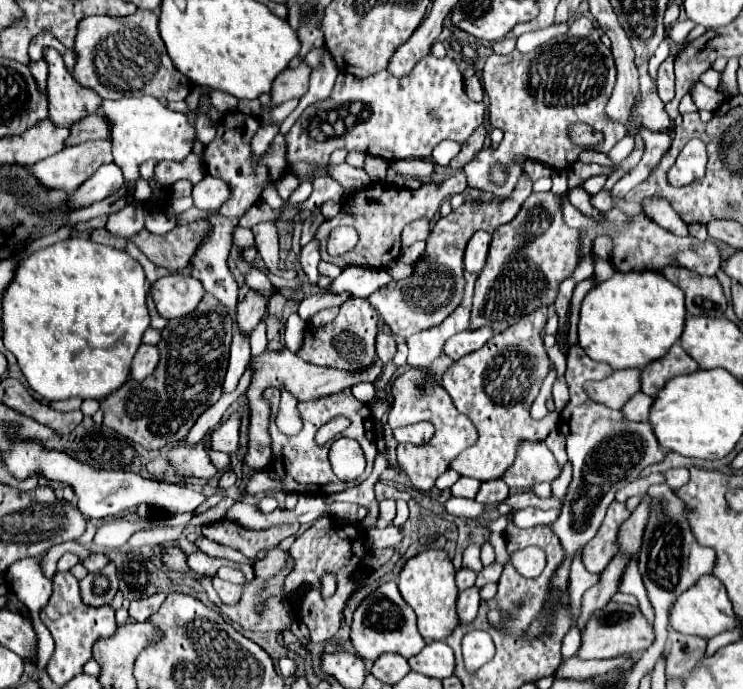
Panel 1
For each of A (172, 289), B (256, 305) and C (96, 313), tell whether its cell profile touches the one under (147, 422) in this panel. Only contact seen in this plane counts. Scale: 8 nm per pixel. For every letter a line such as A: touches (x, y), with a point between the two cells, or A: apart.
A: touches (198, 305)
B: touches (233, 320)
C: touches (114, 390)

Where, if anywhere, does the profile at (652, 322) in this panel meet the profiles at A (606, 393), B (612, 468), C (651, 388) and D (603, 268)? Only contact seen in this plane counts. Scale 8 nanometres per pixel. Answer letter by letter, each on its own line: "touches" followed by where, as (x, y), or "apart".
A: touches (627, 369)
B: touches (592, 358)
C: touches (660, 358)
D: touches (605, 280)

